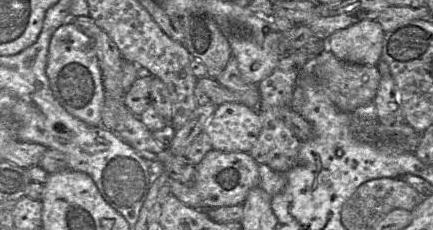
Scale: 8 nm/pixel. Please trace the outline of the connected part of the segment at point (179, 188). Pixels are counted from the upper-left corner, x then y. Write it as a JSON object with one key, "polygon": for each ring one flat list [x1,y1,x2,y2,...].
{"polygon":[[212,149,195,166,194,183,186,185,172,179,171,194,183,203,197,209,212,209,242,204,249,191,259,185,258,166,259,164,249,152,224,152]]}

